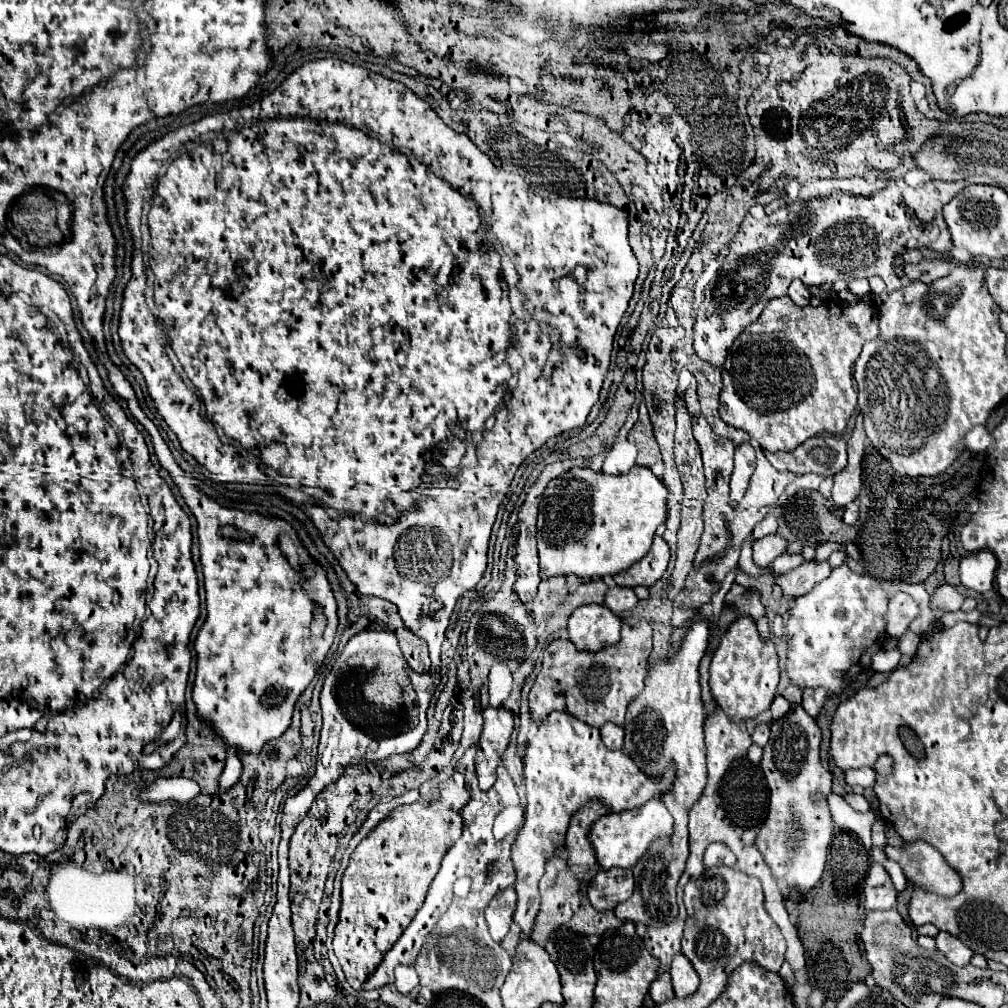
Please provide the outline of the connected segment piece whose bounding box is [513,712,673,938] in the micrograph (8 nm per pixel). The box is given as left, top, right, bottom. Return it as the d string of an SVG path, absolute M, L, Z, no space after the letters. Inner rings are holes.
M551 712L545 724L539 724L537 734L527 744L525 764L525 788L527 788L527 812L525 824L517 834L513 846L513 864L517 870L515 892L517 908L513 920L519 924L521 932L529 938L533 920L539 912L539 876L545 870L545 860L555 854L557 844L565 840L567 824L579 806L593 798L599 798L613 812L637 808L649 798L657 798L663 790L671 786L673 768L663 776L663 780L649 780L641 770L625 756L621 750L609 750L601 744L601 734L597 728L565 714Z

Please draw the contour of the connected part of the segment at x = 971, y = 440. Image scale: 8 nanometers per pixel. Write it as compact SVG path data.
M979 424L975 428L971 428L965 436L965 448L967 450L975 450L975 452L985 452L987 446L993 446L995 438L993 434L987 430L985 424Z

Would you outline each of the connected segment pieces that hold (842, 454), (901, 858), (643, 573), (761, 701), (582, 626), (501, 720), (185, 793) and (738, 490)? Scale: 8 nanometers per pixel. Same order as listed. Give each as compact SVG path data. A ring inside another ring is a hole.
M811 436L791 452L765 452L765 456L777 470L835 476L847 464L847 442L843 436Z
M925 842L903 844L905 848L899 850L886 845L883 852L887 858L901 864L903 874L913 886L929 888L941 896L955 896L961 890L961 878L949 864L945 864L943 856Z
M655 536L649 552L625 572L615 574L613 580L617 586L627 586L627 588L650 587L663 576L663 572L667 570L667 562L669 562L669 546L661 536Z
M747 616L733 622L725 630L713 654L709 672L711 694L731 720L749 720L755 718L759 712L767 710L779 684L779 666L773 642L763 642L759 638L757 626Z
M591 602L573 610L567 632L577 648L595 652L609 644L617 644L617 638L621 636L621 620L607 606Z
M487 706L483 710L483 732L479 738L479 750L475 756L475 768L479 776L479 788L489 790L495 782L495 768L509 744L513 732L513 712L507 708Z
M159 778L153 784L149 784L141 798L147 802L163 802L163 800L175 800L175 802L189 802L199 794L199 784L195 780L187 778Z
M743 442L737 446L735 450L735 470L731 476L731 500L737 502L749 484L749 478L755 470L755 450L751 446L751 442Z

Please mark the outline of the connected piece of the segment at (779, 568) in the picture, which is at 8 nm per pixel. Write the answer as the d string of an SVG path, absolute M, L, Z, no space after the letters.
M783 554L773 562L773 574L783 574L791 568L797 568L803 562L805 562L805 558L801 554Z

